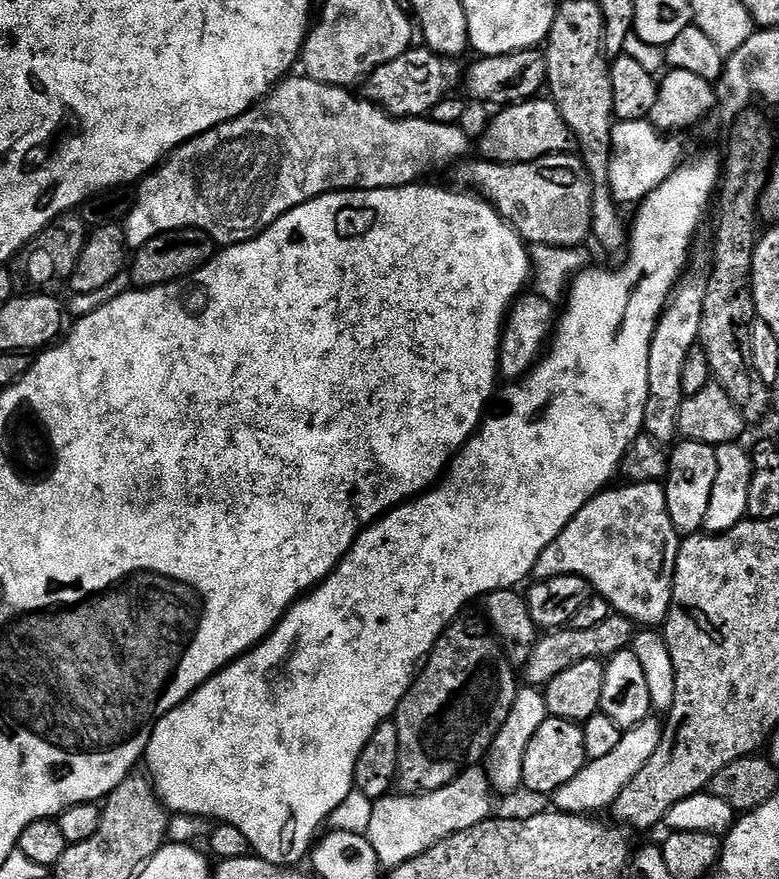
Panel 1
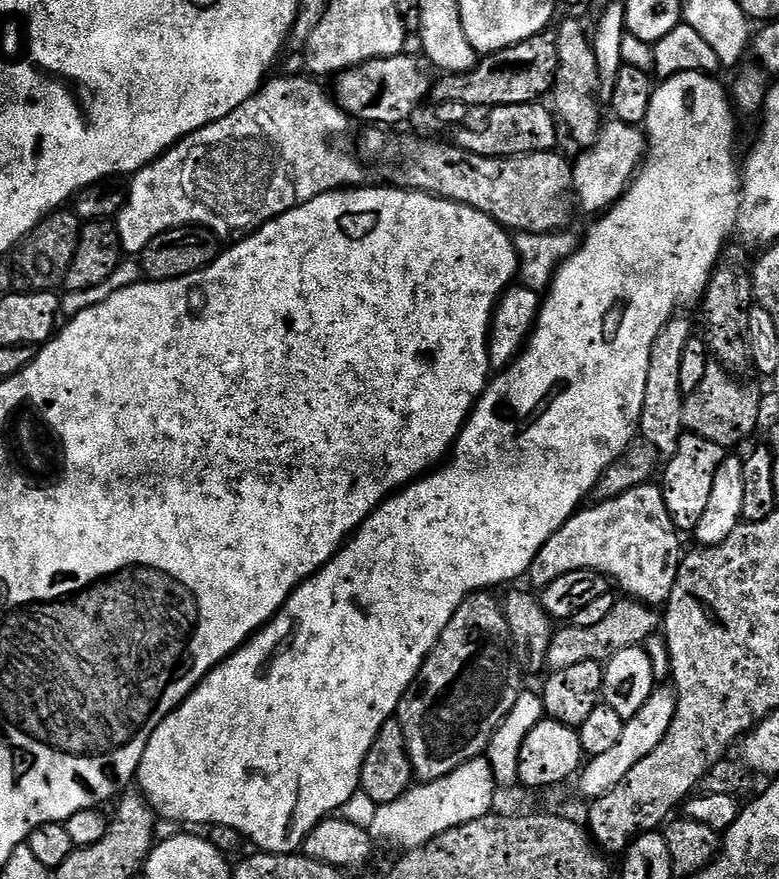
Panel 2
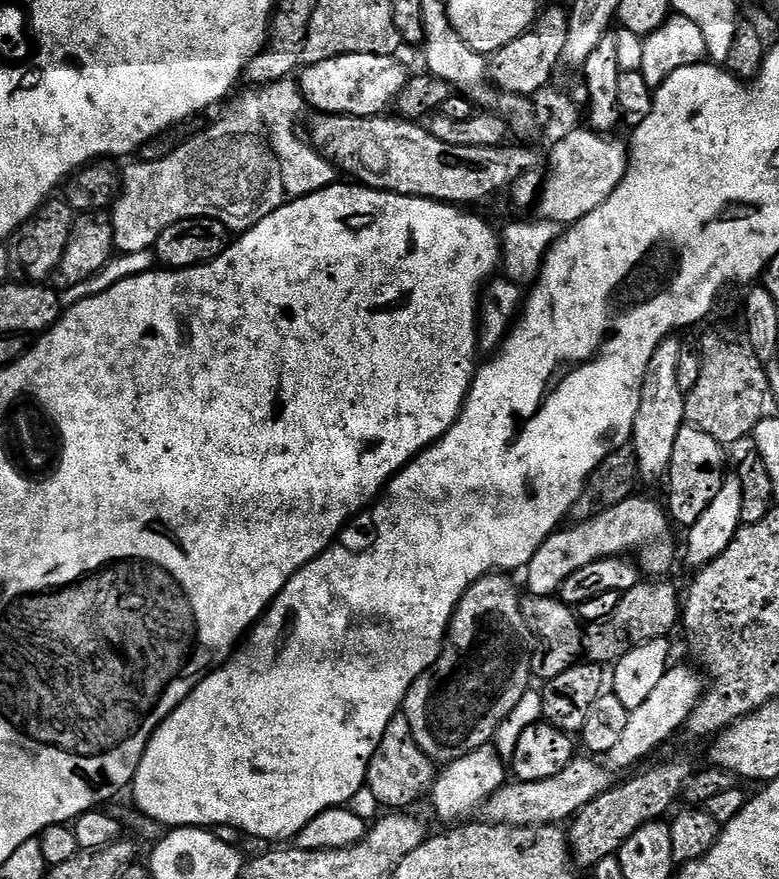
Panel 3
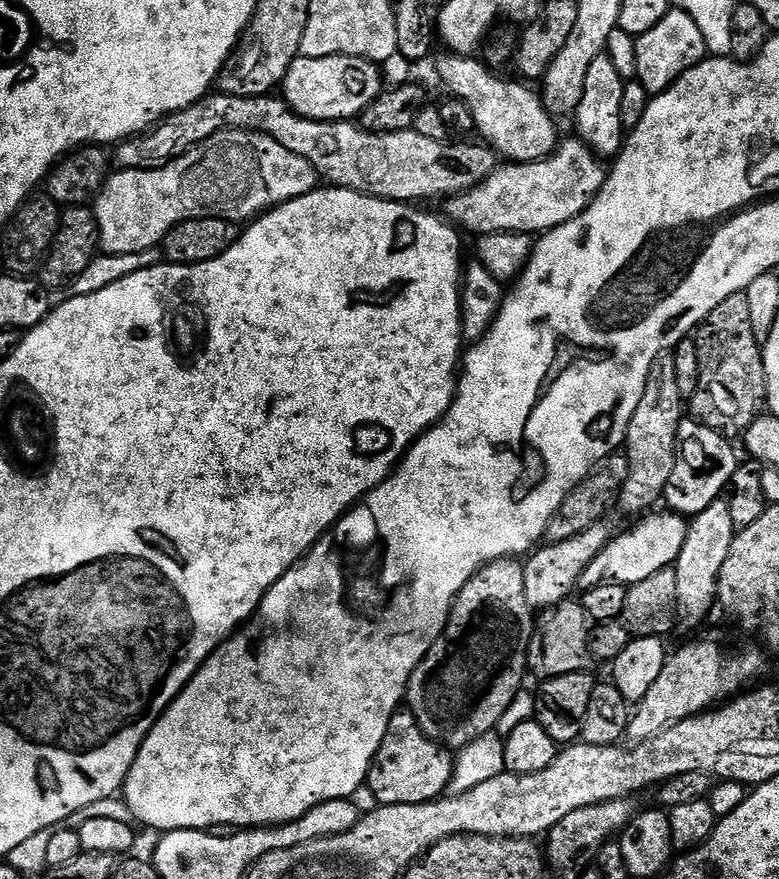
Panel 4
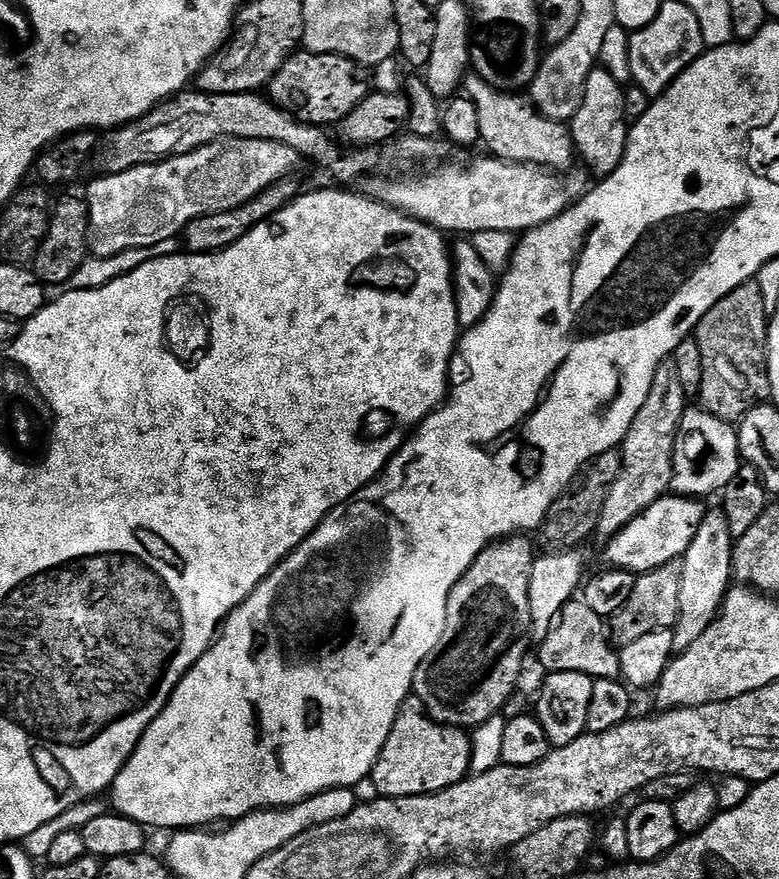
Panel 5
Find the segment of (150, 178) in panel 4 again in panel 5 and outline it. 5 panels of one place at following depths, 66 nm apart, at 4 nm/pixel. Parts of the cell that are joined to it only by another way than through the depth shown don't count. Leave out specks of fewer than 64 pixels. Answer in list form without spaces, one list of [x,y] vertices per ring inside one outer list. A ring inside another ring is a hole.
[[[229,136],[215,140],[181,156],[170,156],[158,164],[147,164],[126,170],[122,174],[97,175],[97,180],[88,188],[88,246],[92,256],[117,256],[135,248],[152,248],[167,240],[179,237],[194,218],[210,214],[222,214],[226,210],[240,208],[274,184],[291,177],[298,157],[290,146],[282,146],[273,140],[251,140]]]

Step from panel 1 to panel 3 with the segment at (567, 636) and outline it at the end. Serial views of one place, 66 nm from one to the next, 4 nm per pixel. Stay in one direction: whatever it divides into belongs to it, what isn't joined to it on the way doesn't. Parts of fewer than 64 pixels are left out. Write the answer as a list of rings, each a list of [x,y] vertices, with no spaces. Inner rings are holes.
[[[664,578],[657,579],[655,582],[641,582],[621,595],[618,606],[614,606],[611,616],[599,629],[599,631],[601,630],[601,645],[593,646],[592,656],[590,656],[591,663],[601,666],[607,665],[626,651],[625,646],[647,644],[649,640],[667,637],[667,632],[675,624],[677,627],[678,615],[682,610],[682,600],[678,595],[678,588],[676,592],[675,586],[667,584],[668,582]],[[616,636],[624,645],[616,644]]]

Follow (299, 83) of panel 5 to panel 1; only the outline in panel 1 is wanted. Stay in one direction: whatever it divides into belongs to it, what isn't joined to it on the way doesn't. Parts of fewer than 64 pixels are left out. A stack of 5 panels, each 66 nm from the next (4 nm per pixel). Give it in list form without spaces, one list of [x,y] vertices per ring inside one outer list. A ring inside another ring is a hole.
[[[427,46],[416,47],[409,47],[403,56],[373,70],[367,80],[363,81],[363,99],[397,118],[427,117],[433,106],[449,95],[448,87],[461,83],[462,68],[456,65],[459,63],[455,59],[431,52]]]

